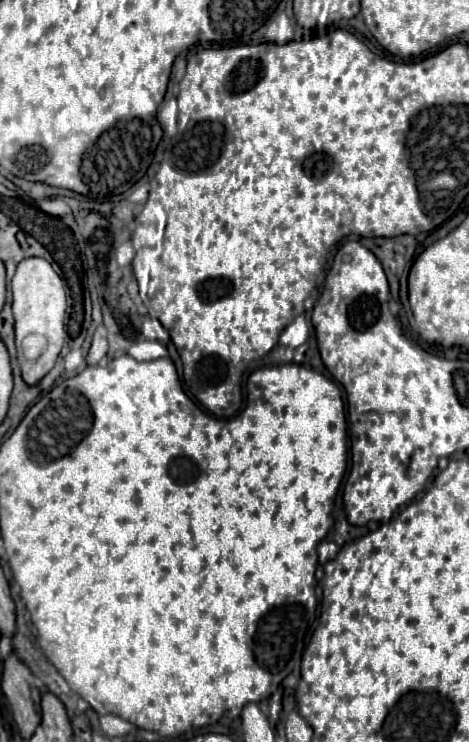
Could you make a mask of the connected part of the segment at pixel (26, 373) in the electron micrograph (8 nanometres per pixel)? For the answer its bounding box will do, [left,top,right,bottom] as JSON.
[12,257,66,385]

